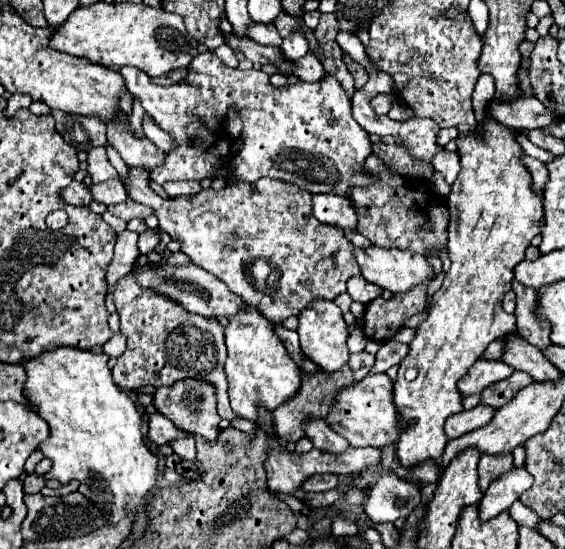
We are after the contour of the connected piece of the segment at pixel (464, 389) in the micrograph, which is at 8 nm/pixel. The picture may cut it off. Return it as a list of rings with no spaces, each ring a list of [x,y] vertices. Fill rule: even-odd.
[[[479,359],[475,361],[475,365],[467,371],[467,375],[457,383],[459,391],[463,397],[471,395],[471,393],[481,393],[487,385],[493,385],[501,379],[507,379],[515,369],[509,367],[503,361],[485,361]]]

